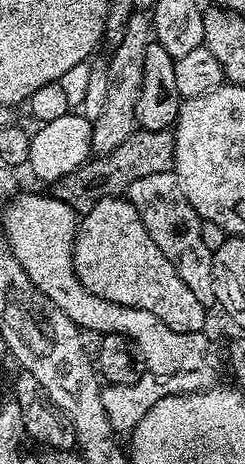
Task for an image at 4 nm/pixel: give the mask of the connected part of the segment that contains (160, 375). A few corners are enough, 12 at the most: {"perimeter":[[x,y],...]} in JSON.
{"perimeter":[[146,315],[147,375],[102,387],[112,431],[130,435],[161,399],[220,381],[203,333]]}

